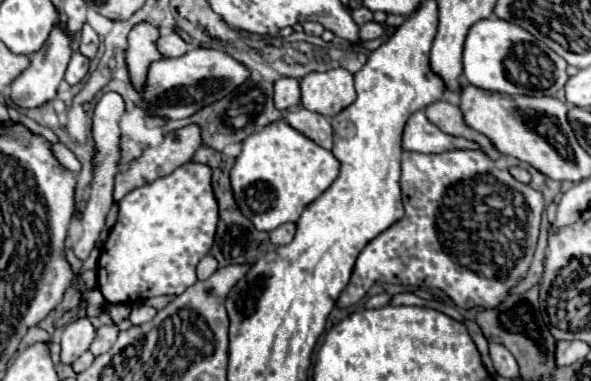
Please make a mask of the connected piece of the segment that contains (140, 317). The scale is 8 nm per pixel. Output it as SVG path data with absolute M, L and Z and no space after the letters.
M141 304L141 306L137 306L137 308L131 310L129 320L131 320L131 324L145 324L145 322L149 322L155 314L157 314L155 308L151 308L151 306L147 306L147 304Z

